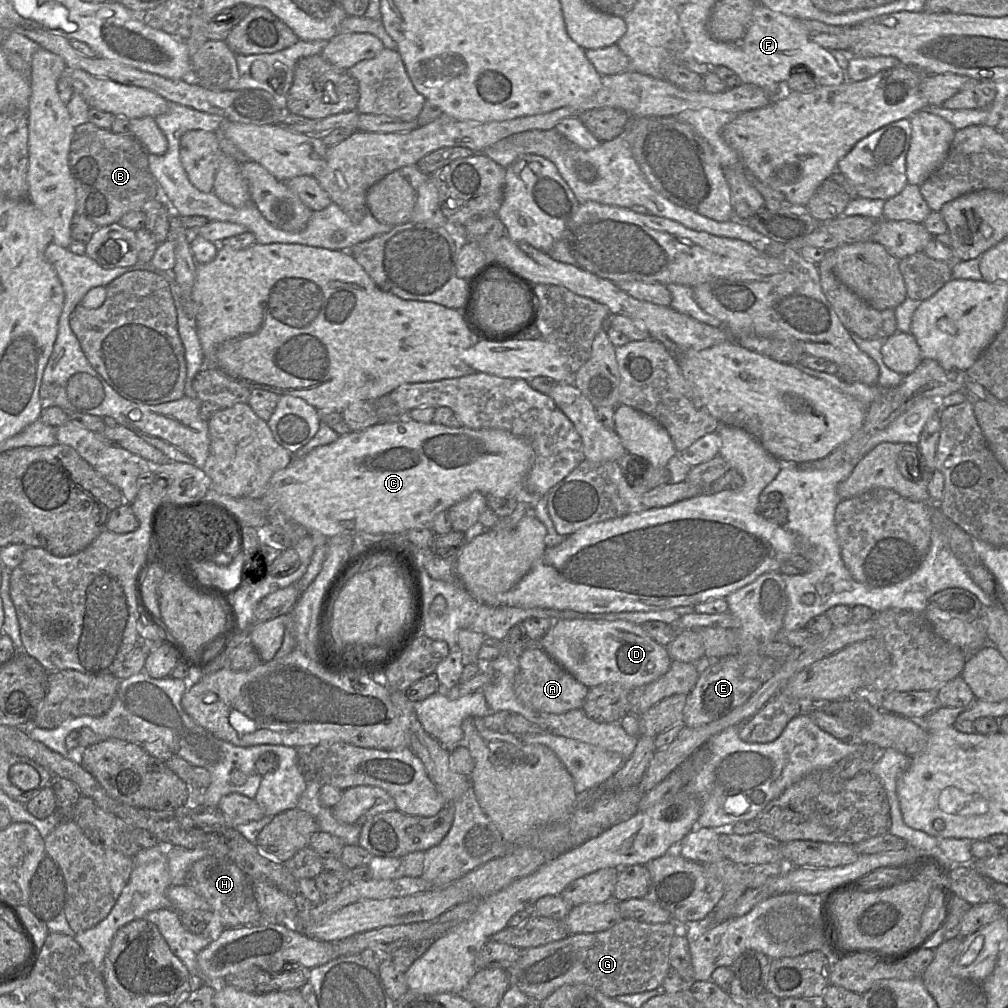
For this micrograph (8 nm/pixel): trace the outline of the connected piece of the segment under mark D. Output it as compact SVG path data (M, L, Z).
M555 619L539 647L588 688L614 683L633 689L665 674L672 662L666 648L650 638L640 624L624 620Z

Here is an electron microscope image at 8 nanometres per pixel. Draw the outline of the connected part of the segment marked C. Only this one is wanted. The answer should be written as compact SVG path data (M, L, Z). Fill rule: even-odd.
M408 420L405 422L378 423L376 425L373 425L373 426L368 427L368 428L361 430L361 431L353 431L353 432L349 432L348 434L341 435L335 442L328 444L328 445L317 447L302 458L296 458L295 455L293 455L293 461L290 463L290 465L288 465L286 468L281 469L281 470L279 470L273 474L273 476L270 479L266 494L264 495L263 498L259 498L259 499L263 499L263 501L267 502L270 505L271 511L278 511L281 515L283 515L288 520L295 522L299 525L302 525L303 527L305 527L308 530L313 530L313 531L322 533L326 537L333 537L333 536L338 535L338 534L355 534L357 532L367 532L367 533L371 533L371 534L399 534L399 533L405 533L408 530L413 529L413 528L417 528L417 527L426 526L426 527L431 528L431 524L432 524L434 518L436 517L436 515L438 515L440 512L442 512L444 510L448 510L453 505L455 505L457 502L466 498L467 496L469 496L471 493L473 493L475 491L479 491L482 494L484 494L485 496L491 494L491 495L494 495L497 497L513 497L516 499L517 503L519 501L525 501L525 502L530 502L530 503L534 502L538 496L527 492L527 490L524 488L525 478L526 478L526 476L527 476L527 474L531 468L531 465L533 462L533 457L534 457L533 449L532 449L531 445L525 439L518 437L518 436L515 436L515 435L509 433L505 430L500 430L500 429L475 430L475 429L467 428L465 426L458 427L458 428L452 428L452 427L447 427L447 426L440 425L440 424L434 424L433 422L432 423L422 423L422 422L417 422L414 420Z

